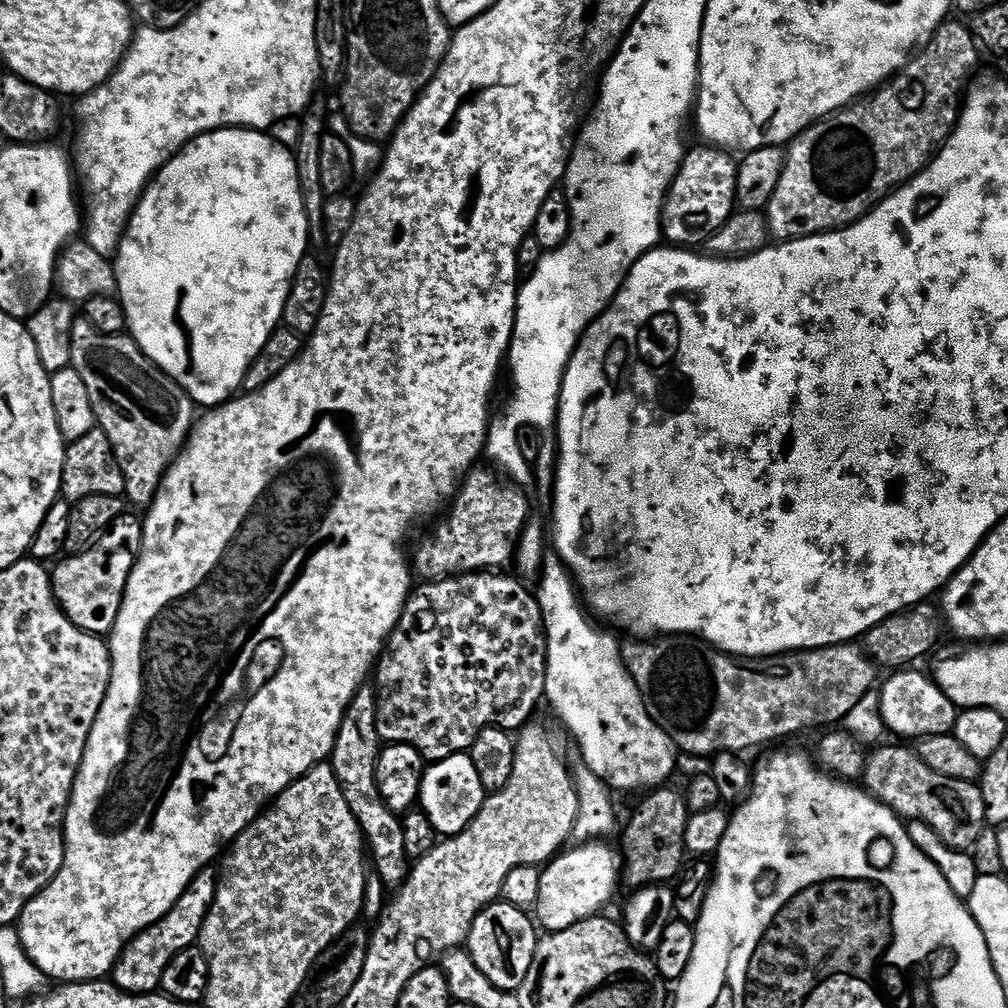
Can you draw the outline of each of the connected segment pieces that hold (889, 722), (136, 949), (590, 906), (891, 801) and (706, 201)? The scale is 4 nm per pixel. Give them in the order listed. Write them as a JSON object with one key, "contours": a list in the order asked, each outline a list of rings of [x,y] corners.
{"contours":[[[[893,671],[888,681],[881,683],[878,688],[880,701],[880,716],[889,733],[896,736],[946,736],[955,729],[958,709],[944,691],[937,687],[935,681],[920,672]]],[[[212,870],[197,873],[175,906],[157,924],[151,924],[145,932],[140,932],[124,945],[124,951],[112,967],[111,983],[122,992],[155,993],[160,988],[166,966],[170,966],[170,962],[179,952],[193,947],[199,941],[204,920],[216,897],[217,879],[217,873]]],[[[606,842],[577,843],[575,845],[577,848],[572,848],[569,850],[569,852],[566,852],[566,850],[561,851],[559,854],[553,856],[551,860],[547,861],[547,863],[543,865],[542,871],[540,873],[540,881],[538,882],[538,896],[536,898],[536,903],[534,905],[534,920],[535,923],[539,925],[539,927],[543,929],[545,933],[557,932],[558,930],[566,930],[567,928],[569,928],[570,926],[574,926],[578,922],[582,922],[583,920],[589,920],[591,916],[603,913],[605,911],[603,908],[611,902],[612,894],[616,888],[616,880],[618,884],[618,879],[620,876],[620,864],[618,861],[617,849],[615,852],[615,850],[612,849],[610,845],[604,843]]],[[[877,747],[868,765],[864,768],[863,787],[881,800],[887,808],[893,808],[896,815],[905,821],[921,820],[931,826],[952,848],[971,849],[971,844],[986,828],[984,799],[979,787],[971,780],[946,778],[922,762],[922,758],[911,747]]],[[[715,146],[692,147],[685,153],[683,162],[676,172],[675,178],[665,196],[663,210],[661,212],[661,233],[663,237],[676,246],[698,246],[705,238],[723,226],[732,217],[736,202],[736,170],[737,161],[732,161],[733,153]]]]}

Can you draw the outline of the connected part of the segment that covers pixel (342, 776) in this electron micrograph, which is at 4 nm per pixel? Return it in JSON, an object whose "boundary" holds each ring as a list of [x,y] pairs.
{"boundary":[[[361,690],[353,697],[342,718],[340,729],[336,731],[330,763],[342,786],[342,798],[346,798],[346,806],[350,806],[350,814],[354,814],[364,834],[371,867],[372,864],[376,867],[386,887],[396,890],[409,874],[410,861],[406,854],[401,817],[386,806],[376,785],[376,759],[380,756],[381,747],[382,741],[376,729],[376,697],[371,691]]]}

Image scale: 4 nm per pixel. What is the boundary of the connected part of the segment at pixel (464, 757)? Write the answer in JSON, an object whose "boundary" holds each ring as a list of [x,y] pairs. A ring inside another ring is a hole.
{"boundary":[[[456,752],[450,758],[433,761],[421,776],[419,805],[435,831],[446,838],[460,833],[484,805],[488,791],[480,781],[469,753]]]}

